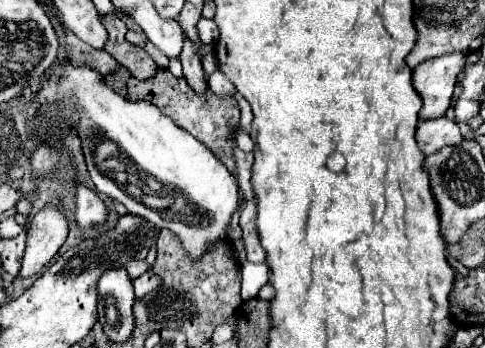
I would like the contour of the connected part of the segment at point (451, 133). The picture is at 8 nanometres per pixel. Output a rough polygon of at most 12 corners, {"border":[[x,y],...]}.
{"border":[[447,117],[419,121],[417,143],[425,155],[463,141]]}

